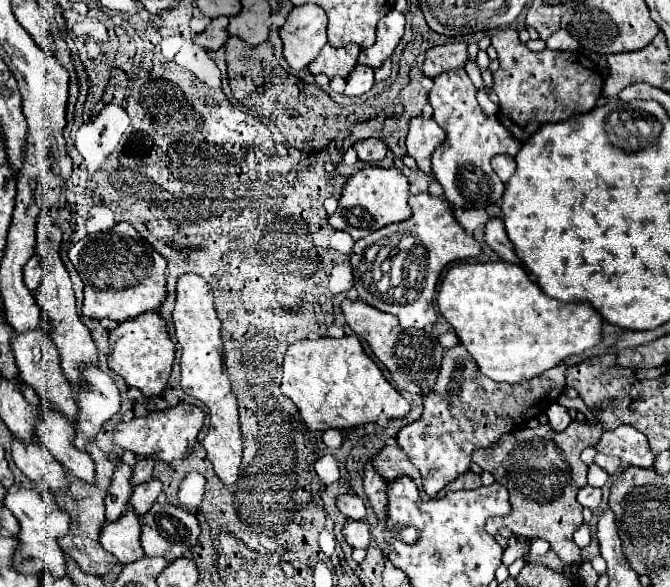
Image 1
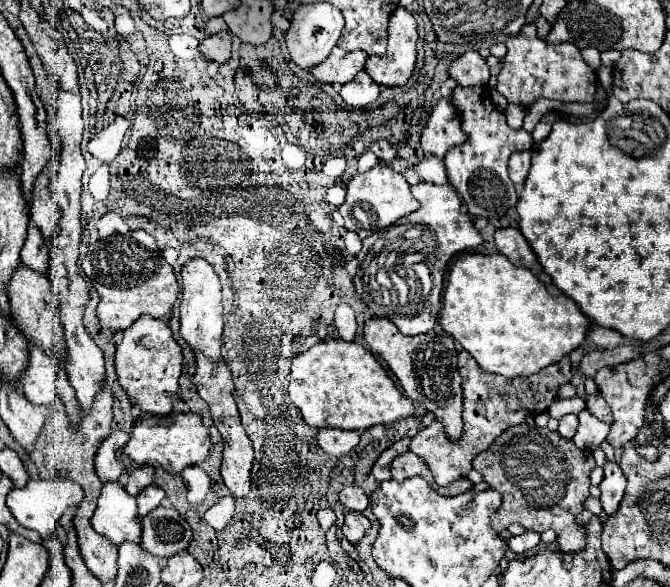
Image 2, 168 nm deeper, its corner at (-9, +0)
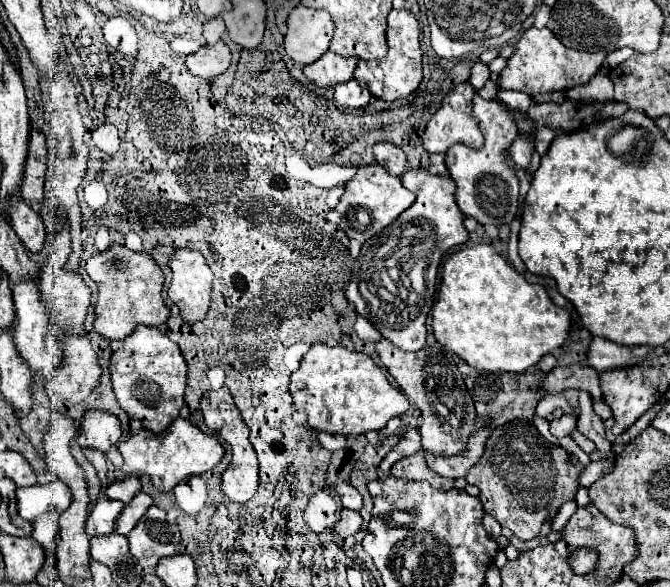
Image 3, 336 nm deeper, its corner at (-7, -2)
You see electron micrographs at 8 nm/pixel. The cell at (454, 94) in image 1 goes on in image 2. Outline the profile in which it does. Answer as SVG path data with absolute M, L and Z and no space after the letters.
M455 86L451 100L459 112L461 128L467 132L467 140L461 146L451 148L443 162L447 168L449 184L457 190L471 216L503 216L517 204L513 182L507 176L507 160L517 150L533 148L529 132L513 130L505 122L503 112L491 102L483 86Z

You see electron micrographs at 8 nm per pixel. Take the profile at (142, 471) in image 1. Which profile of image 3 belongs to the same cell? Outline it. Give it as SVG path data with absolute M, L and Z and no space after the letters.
M127 476L127 478L119 480L119 482L109 484L107 490L105 490L105 494L107 494L109 500L119 500L119 502L127 504L127 502L131 502L131 498L133 498L139 490L141 490L141 482L139 482L139 478L135 478L135 476Z

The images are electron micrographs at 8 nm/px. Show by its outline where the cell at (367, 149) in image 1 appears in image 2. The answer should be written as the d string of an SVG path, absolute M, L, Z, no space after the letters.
M375 140L375 142L369 146L369 150L371 150L381 162L385 162L385 164L389 164L389 162L397 156L397 150L395 150L387 140Z

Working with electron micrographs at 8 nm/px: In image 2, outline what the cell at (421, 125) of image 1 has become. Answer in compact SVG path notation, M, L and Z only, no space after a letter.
M451 98L439 100L439 104L433 108L433 112L423 128L423 134L421 134L423 152L443 158L449 148L463 144L465 138L467 136L461 130L459 114L455 112Z

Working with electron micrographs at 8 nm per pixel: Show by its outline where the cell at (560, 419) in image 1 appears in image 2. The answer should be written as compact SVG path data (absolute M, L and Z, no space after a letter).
M567 414L559 420L559 428L557 432L563 436L563 438L573 438L575 436L575 430L577 430L577 416L575 414Z

